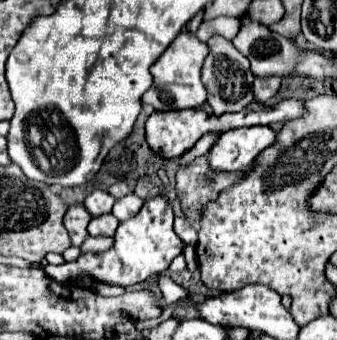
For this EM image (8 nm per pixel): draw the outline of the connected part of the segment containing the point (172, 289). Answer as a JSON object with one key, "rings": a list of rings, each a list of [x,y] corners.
{"rings":[[[165,273],[157,275],[157,285],[163,293],[163,307],[165,307],[165,303],[175,303],[175,301],[179,301],[181,297],[187,295],[187,291],[181,285],[177,285],[175,281],[171,281]]]}

